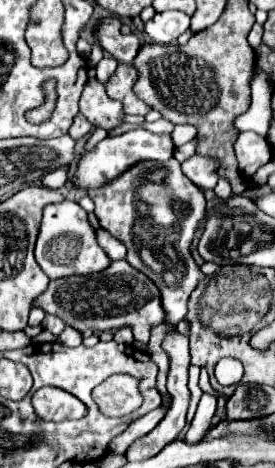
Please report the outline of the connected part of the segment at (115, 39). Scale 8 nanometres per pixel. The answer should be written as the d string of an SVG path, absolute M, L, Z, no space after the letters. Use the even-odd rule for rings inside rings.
M104 16L96 22L96 26L92 26L92 36L98 40L102 50L106 50L112 58L116 58L118 62L130 64L138 54L140 40L134 34L122 36L120 26L122 24L118 16Z

